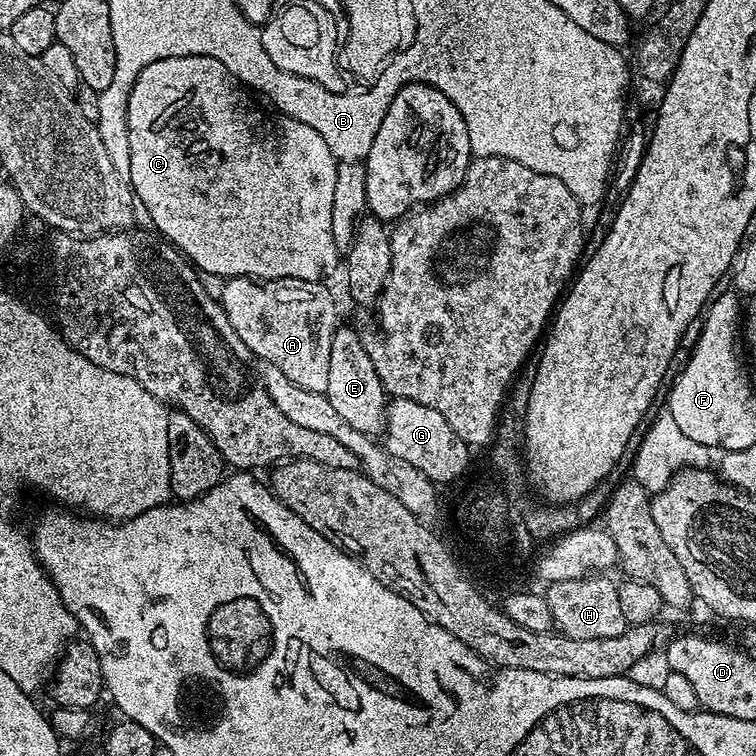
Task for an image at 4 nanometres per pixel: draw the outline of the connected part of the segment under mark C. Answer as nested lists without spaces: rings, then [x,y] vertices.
[[[183,56],[183,57],[182,57],[182,58],[162,58],[162,59],[161,59],[161,60],[155,60],[155,61],[154,61],[154,62],[150,62],[150,66],[146,66],[146,70],[142,70],[142,74],[138,74],[138,78],[137,78],[137,79],[136,79],[136,81],[135,81],[135,82],[134,82],[134,86],[133,86],[133,87],[132,87],[132,89],[131,89],[131,90],[130,90],[130,94],[129,94],[129,95],[128,95],[128,117],[127,117],[127,118],[126,118],[126,126],[127,126],[127,127],[128,127],[128,134],[129,134],[129,136],[130,136],[130,174],[129,174],[129,175],[128,175],[128,176],[127,176],[127,177],[126,177],[126,180],[127,180],[127,183],[132,183],[132,188],[133,188],[133,190],[134,190],[134,191],[136,191],[136,196],[137,196],[137,197],[136,197],[136,196],[135,196],[135,199],[136,199],[136,200],[137,200],[137,201],[138,201],[138,204],[139,204],[139,200],[138,200],[138,199],[140,199],[140,204],[141,204],[141,206],[142,206],[142,207],[144,207],[144,208],[145,208],[145,210],[146,210],[146,211],[148,211],[148,216],[149,216],[149,218],[150,218],[150,219],[152,219],[152,224],[153,224],[153,225],[152,225],[152,224],[151,224],[151,227],[152,227],[152,228],[153,228],[153,229],[155,229],[155,231],[156,231],[156,232],[157,232],[157,233],[159,233],[159,235],[160,235],[160,236],[161,236],[161,237],[163,237],[163,239],[165,239],[165,240],[167,240],[167,241],[168,241],[168,243],[170,243],[170,244],[173,244],[173,246],[174,246],[174,247],[176,247],[176,248],[179,248],[179,249],[180,249],[180,251],[181,251],[181,252],[183,252],[183,253],[184,253],[184,255],[185,255],[185,257],[187,257],[187,259],[188,259],[188,260],[189,260],[189,261],[191,261],[191,263],[192,263],[192,264],[193,264],[193,265],[195,265],[195,267],[196,267],[196,268],[197,268],[197,269],[199,269],[199,271],[200,271],[200,272],[201,272],[201,273],[204,273],[204,272],[209,272],[209,274],[210,274],[210,275],[212,275],[212,276],[220,276],[220,277],[219,277],[219,278],[227,278],[227,277],[230,277],[230,276],[250,276],[250,277],[252,277],[252,279],[253,279],[253,280],[277,280],[277,279],[278,279],[278,278],[298,278],[298,279],[299,279],[299,280],[318,280],[318,281],[323,281],[323,280],[324,280],[324,279],[325,279],[325,278],[328,278],[328,277],[324,277],[324,276],[328,276],[328,275],[330,275],[330,274],[331,274],[331,272],[332,272],[332,271],[334,271],[334,270],[335,270],[335,268],[336,268],[336,257],[338,257],[338,251],[337,251],[337,249],[336,249],[336,246],[335,246],[335,242],[334,242],[334,237],[333,237],[333,231],[332,231],[332,230],[331,230],[331,210],[332,210],[332,209],[333,209],[333,201],[334,201],[334,188],[335,188],[335,178],[336,178],[336,170],[337,170],[337,165],[338,165],[338,161],[337,161],[337,158],[336,158],[336,157],[335,157],[335,156],[334,156],[334,154],[332,154],[332,153],[331,153],[331,152],[330,152],[330,149],[329,149],[329,147],[328,147],[328,146],[326,146],[326,143],[325,143],[325,139],[323,139],[323,138],[322,138],[322,137],[321,137],[321,135],[319,135],[319,134],[318,134],[318,133],[317,133],[317,131],[315,131],[315,130],[314,130],[314,129],[313,129],[313,127],[311,127],[311,126],[306,126],[306,123],[304,123],[304,122],[300,122],[300,121],[296,121],[296,120],[295,120],[295,119],[294,119],[294,118],[292,118],[292,117],[288,117],[288,116],[286,116],[286,115],[283,115],[283,114],[276,114],[276,115],[274,115],[274,116],[275,116],[275,117],[274,117],[274,118],[273,118],[273,120],[271,120],[271,118],[270,118],[270,117],[268,117],[268,116],[263,116],[263,114],[262,114],[262,113],[260,113],[260,112],[259,112],[259,110],[258,110],[258,109],[256,109],[256,108],[255,108],[255,106],[254,106],[254,105],[252,105],[252,100],[251,100],[251,98],[250,98],[250,97],[248,97],[248,96],[247,96],[247,95],[248,95],[248,96],[250,96],[250,97],[252,97],[252,96],[251,96],[251,95],[249,95],[249,93],[248,93],[248,92],[247,92],[247,91],[245,91],[245,89],[244,89],[244,88],[243,88],[243,87],[242,87],[242,85],[241,85],[241,83],[240,83],[240,81],[239,81],[239,80],[237,80],[237,79],[236,79],[236,77],[235,77],[235,76],[232,76],[232,75],[231,75],[231,74],[230,74],[230,70],[226,70],[226,66],[222,66],[222,62],[218,62],[218,61],[217,61],[217,60],[215,60],[215,59],[214,59],[214,58],[210,58],[210,57],[209,57],[209,56]]]

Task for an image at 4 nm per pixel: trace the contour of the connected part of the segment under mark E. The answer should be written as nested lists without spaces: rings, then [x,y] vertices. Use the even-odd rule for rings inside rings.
[[[352,332],[349,336],[337,334],[334,342],[330,342],[330,370],[324,395],[330,398],[334,410],[338,410],[338,415],[346,418],[354,430],[376,434],[383,429],[386,393],[378,378],[378,370],[374,370],[374,362],[370,362],[361,333]]]

